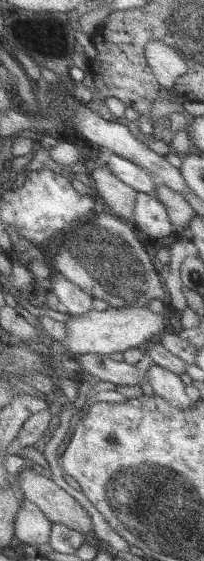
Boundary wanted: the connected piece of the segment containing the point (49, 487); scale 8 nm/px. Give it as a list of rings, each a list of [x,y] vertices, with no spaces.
[[[28,468],[18,472],[18,479],[25,497],[34,502],[50,521],[83,533],[95,544],[103,544],[95,537],[94,523],[88,511],[70,493],[56,485],[49,475]]]

